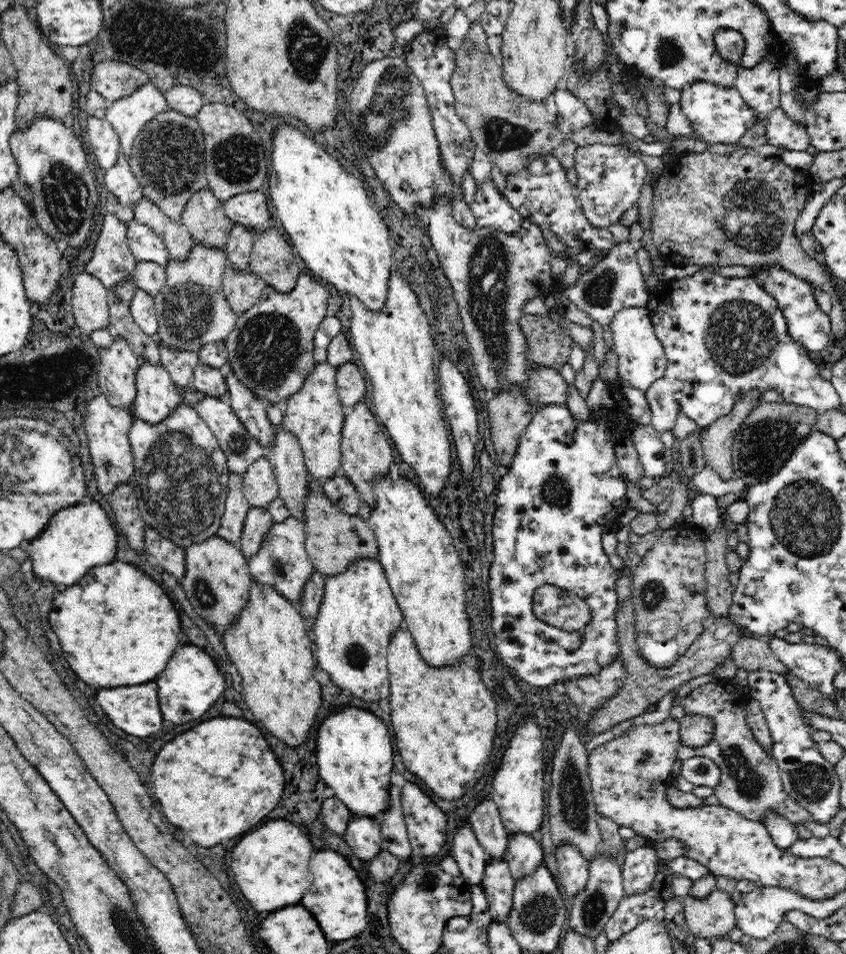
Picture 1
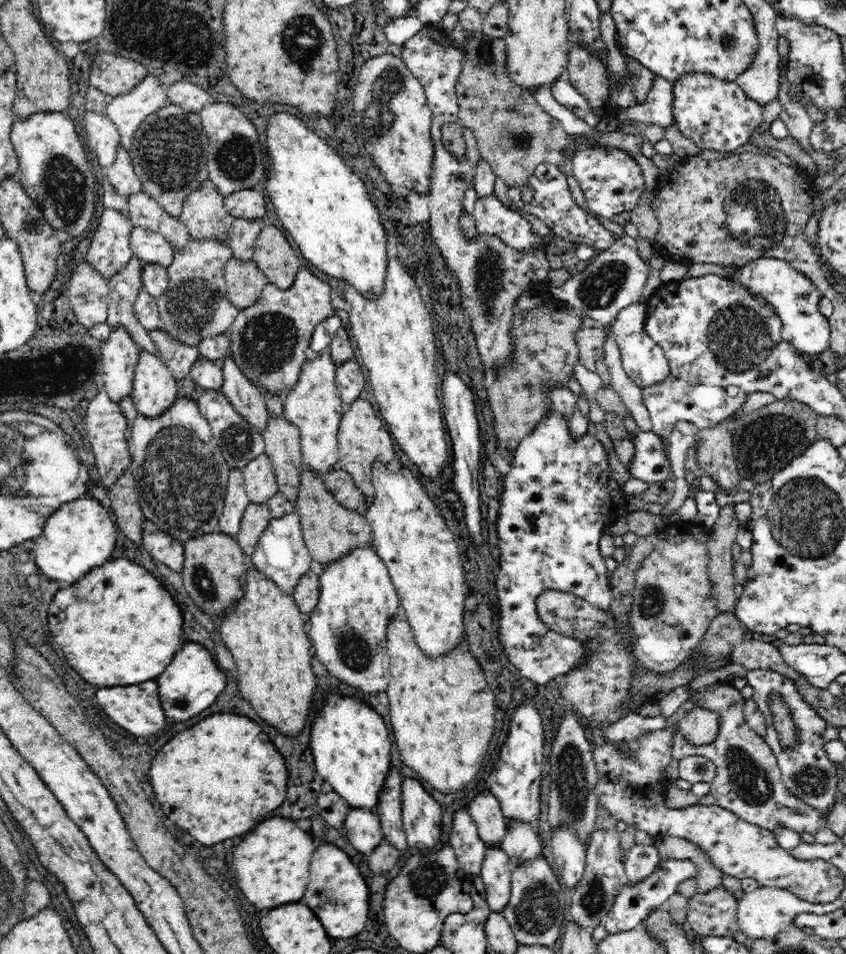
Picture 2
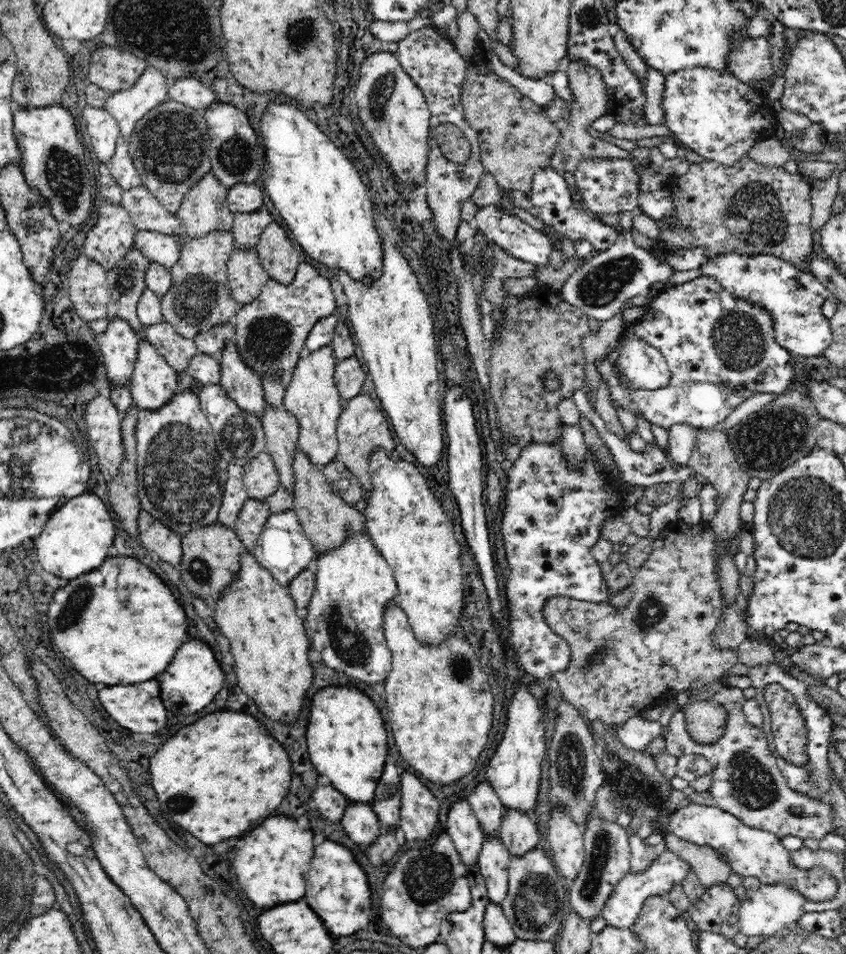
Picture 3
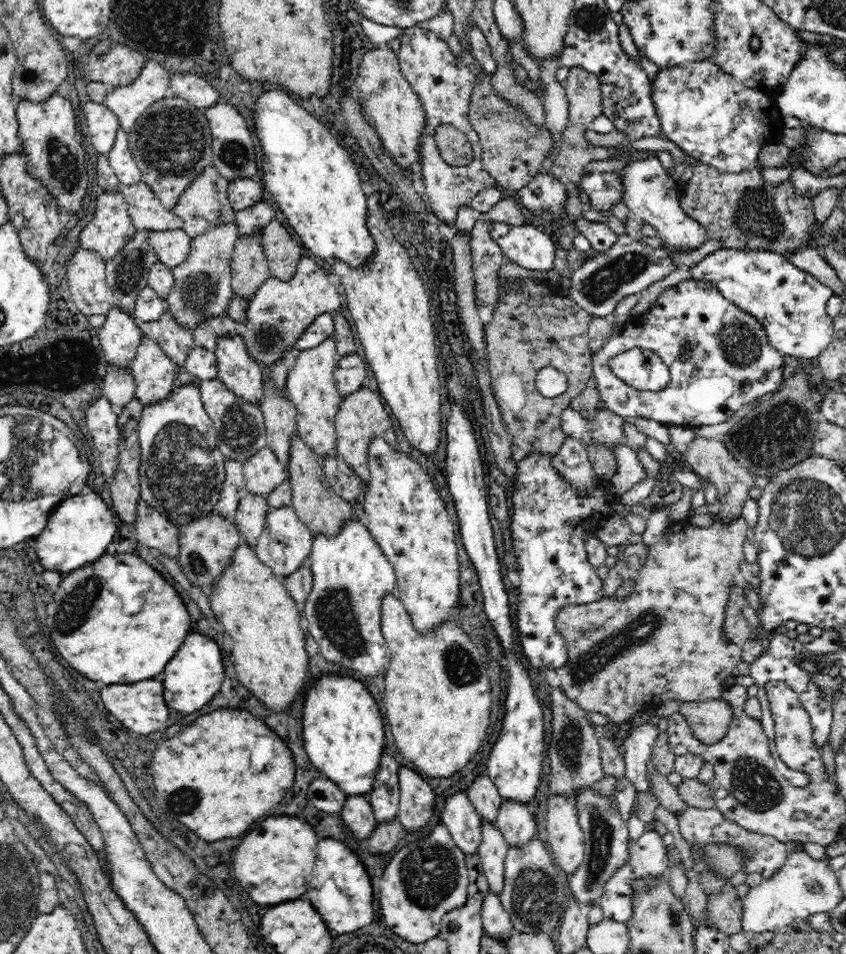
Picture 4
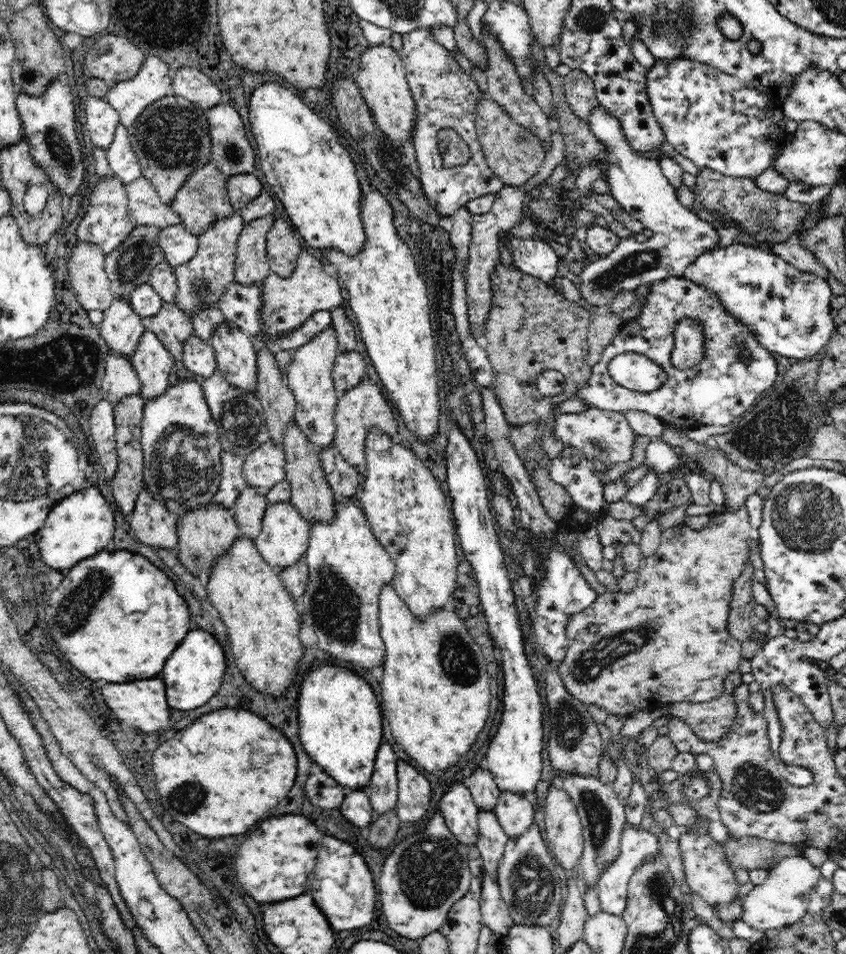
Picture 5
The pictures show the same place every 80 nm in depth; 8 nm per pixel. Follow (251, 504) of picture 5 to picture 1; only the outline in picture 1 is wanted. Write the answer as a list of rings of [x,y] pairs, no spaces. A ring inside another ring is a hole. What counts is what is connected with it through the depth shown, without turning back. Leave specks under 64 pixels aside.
[[[250,508],[240,540],[241,552],[246,558],[250,558],[254,553],[258,552],[262,542],[264,542],[264,536],[268,534],[268,530],[274,524],[267,508]]]

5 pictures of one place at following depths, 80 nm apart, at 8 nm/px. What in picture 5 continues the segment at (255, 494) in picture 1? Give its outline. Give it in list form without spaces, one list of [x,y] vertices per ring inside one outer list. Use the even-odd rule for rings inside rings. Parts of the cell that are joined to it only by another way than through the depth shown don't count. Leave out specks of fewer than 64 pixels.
[[[272,439],[261,444],[245,456],[243,475],[247,485],[266,492],[285,478],[285,454],[283,447]]]

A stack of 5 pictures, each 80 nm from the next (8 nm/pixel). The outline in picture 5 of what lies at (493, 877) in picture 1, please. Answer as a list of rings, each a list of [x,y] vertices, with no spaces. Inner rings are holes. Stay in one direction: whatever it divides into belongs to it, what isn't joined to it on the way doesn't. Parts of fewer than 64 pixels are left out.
[[[479,809],[478,840],[475,845],[481,852],[484,869],[497,881],[499,860],[505,851],[506,841],[509,839],[502,825],[498,822],[494,811]]]

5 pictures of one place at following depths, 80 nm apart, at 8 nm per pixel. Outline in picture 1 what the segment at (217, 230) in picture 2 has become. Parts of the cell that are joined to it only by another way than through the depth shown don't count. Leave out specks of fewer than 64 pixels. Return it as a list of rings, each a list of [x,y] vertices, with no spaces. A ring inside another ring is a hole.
[[[206,187],[188,199],[180,222],[186,226],[196,243],[222,249],[234,226],[223,206],[224,203]]]

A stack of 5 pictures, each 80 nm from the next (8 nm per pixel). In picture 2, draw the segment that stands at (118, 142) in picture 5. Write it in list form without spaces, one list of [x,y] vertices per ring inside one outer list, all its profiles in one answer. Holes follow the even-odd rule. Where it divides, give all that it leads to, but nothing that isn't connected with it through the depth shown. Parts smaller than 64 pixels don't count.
[[[122,144],[118,147],[114,162],[104,169],[104,175],[110,185],[122,196],[127,197],[143,191],[141,181],[132,166],[129,151],[122,147]]]

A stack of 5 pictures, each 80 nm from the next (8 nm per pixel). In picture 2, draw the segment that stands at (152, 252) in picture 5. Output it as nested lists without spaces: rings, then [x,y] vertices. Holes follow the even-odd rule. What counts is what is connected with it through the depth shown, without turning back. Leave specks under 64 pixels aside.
[[[134,255],[114,277],[109,278],[108,286],[111,293],[107,296],[107,324],[112,330],[117,326],[126,327],[126,331],[136,341],[138,349],[156,355],[158,350],[155,342],[134,313],[134,300],[143,288],[140,274],[144,264],[140,257]]]

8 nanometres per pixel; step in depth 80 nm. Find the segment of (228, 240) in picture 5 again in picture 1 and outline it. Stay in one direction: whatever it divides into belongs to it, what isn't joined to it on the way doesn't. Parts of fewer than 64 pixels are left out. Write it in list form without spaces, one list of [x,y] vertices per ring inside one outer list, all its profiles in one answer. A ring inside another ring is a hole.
[[[195,242],[184,260],[172,259],[165,265],[165,285],[154,296],[158,317],[158,331],[152,338],[154,342],[164,343],[178,351],[198,352],[202,345],[224,341],[230,335],[238,314],[226,301],[223,291],[223,274],[227,263],[224,248],[212,248]]]

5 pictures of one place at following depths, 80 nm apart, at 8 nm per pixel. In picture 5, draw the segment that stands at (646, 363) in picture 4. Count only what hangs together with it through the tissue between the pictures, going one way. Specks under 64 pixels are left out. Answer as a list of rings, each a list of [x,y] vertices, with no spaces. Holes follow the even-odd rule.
[[[622,353],[614,356],[607,369],[616,385],[634,392],[653,392],[660,389],[667,374],[647,356]]]

